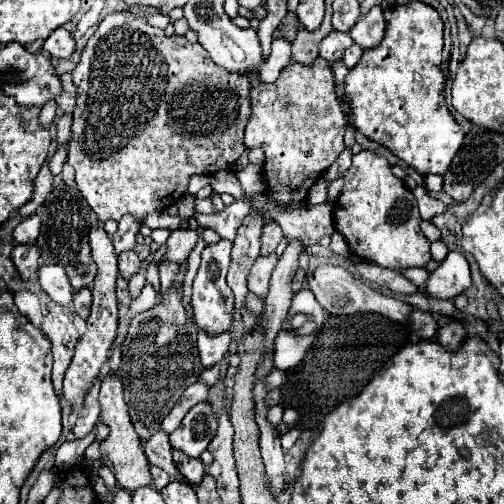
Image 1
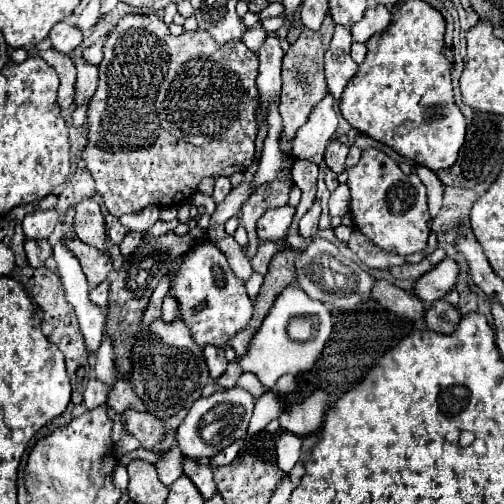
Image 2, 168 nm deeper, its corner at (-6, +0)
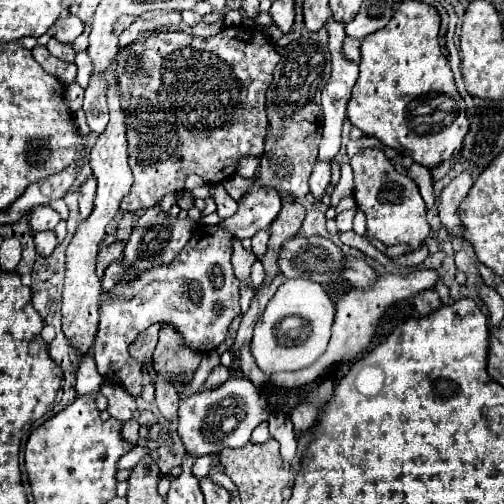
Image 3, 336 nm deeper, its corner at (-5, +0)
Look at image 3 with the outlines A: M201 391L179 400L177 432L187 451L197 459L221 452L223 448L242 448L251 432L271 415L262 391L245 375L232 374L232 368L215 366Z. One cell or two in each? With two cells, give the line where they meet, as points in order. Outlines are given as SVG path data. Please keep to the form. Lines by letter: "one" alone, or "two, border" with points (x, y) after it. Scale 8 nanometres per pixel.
A: two, border (231, 373), (225, 383), (213, 388), (203, 388)

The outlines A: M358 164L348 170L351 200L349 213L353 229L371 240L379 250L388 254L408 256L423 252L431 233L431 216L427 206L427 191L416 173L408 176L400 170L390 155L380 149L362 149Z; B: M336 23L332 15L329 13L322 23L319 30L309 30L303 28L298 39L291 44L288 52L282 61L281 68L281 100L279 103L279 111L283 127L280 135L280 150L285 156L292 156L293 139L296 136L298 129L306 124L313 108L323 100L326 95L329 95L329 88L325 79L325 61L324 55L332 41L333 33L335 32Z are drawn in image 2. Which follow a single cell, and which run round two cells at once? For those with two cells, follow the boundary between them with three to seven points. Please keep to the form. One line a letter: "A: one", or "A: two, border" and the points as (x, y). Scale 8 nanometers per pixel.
A: one
B: one

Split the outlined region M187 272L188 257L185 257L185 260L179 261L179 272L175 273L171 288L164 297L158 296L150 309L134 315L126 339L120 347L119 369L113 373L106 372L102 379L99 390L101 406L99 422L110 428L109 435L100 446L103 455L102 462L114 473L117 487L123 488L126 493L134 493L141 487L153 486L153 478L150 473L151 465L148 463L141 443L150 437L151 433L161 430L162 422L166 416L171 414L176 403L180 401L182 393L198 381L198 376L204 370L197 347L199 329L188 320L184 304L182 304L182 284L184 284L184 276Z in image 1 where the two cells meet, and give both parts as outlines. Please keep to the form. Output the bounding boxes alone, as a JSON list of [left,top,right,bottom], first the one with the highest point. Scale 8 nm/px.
[[116,257,204,442],[99,372,153,493]]

